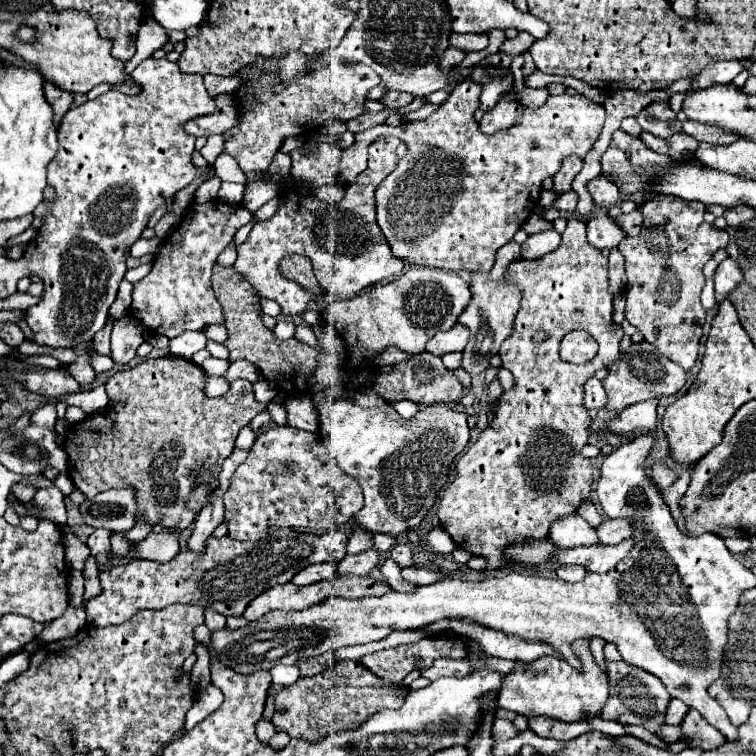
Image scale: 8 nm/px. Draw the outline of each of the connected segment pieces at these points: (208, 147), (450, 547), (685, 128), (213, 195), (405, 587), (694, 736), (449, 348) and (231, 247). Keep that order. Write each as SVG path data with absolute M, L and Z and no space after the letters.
M212 135L212 137L208 137L208 141L206 141L206 145L200 149L200 153L202 153L202 157L208 161L208 165L212 165L212 163L216 161L216 157L222 153L222 149L224 149L224 139L222 139L222 135Z
M434 527L426 535L426 549L430 549L436 555L450 555L456 549L456 543L442 527Z
M688 119L684 125L682 125L682 133L686 135L692 135L696 141L704 141L704 143L712 143L712 145L728 145L728 143L734 143L738 137L732 135L732 133L722 133L718 131L716 127L710 127L710 125L702 125L702 123L696 123L692 119Z
M214 176L210 180L204 182L194 192L193 198L195 203L203 204L208 201L215 200L217 198L220 185L221 185L221 180L217 176Z
M388 557L386 563L380 567L380 571L382 571L386 583L392 585L392 589L396 589L396 591L412 591L412 585L406 583L406 581L402 579L402 575L400 575L400 567L398 567L390 557Z
M696 709L688 711L688 715L684 717L680 727L686 733L686 741L690 741L690 747L700 747L700 749L712 751L726 743L724 735L720 735L720 731L716 731Z
M456 323L450 331L436 333L426 343L426 351L432 353L432 355L446 355L446 353L454 353L454 351L464 351L468 339L470 339L468 327Z
M230 241L226 245L226 249L218 255L218 263L228 267L228 265L234 265L234 261L236 261L236 245L234 245L234 241Z

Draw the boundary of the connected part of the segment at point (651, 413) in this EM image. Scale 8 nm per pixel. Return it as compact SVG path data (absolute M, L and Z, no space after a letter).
M648 399L642 403L634 403L630 407L626 407L624 411L620 411L618 415L614 415L606 429L614 435L618 435L620 439L632 437L636 431L654 431L656 427L656 405L658 399Z

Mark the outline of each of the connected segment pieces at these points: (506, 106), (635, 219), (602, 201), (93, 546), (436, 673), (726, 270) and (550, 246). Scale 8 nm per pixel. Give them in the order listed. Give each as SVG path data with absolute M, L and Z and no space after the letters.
M502 95L496 107L480 119L480 131L492 135L500 129L508 129L512 123L516 123L518 117L520 117L518 101L508 101L506 95Z
M636 209L636 211L632 211L630 215L620 215L620 217L616 217L616 221L620 223L620 227L622 227L630 237L634 237L634 235L640 233L642 223L644 223L644 217L640 215L640 209Z
M604 175L592 179L592 181L588 183L588 189L590 189L590 193L592 193L592 199L594 199L596 207L606 207L606 209L608 209L608 207L612 207L612 205L620 199L620 191L618 191L616 183L610 181L610 179L604 177Z
M96 529L96 531L88 537L88 541L86 541L86 545L90 547L90 553L92 553L92 555L98 555L98 553L110 551L110 535L112 535L112 531Z
M436 659L432 667L422 671L422 677L434 681L438 677L466 677L472 671L470 659Z
M726 259L718 265L718 271L714 275L714 287L716 287L716 301L724 301L738 285L742 283L742 271L740 267L732 261Z
M554 229L540 231L540 233L530 235L524 241L524 245L520 247L520 253L524 259L538 259L538 257L544 257L544 255L556 251L558 245L560 245L560 233L556 233Z

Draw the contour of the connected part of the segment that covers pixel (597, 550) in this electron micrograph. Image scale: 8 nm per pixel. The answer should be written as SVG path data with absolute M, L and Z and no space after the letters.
M624 539L618 545L598 545L598 547L572 547L558 551L558 563L582 565L592 573L606 573L618 561L622 561L634 547L634 539Z

